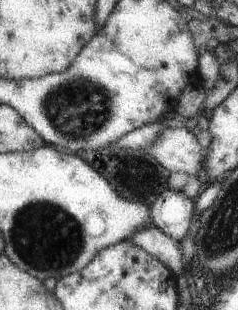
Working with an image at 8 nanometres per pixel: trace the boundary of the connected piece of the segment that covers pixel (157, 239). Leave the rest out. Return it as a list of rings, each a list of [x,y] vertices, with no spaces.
[[[147,224],[127,240],[136,243],[141,250],[148,251],[153,258],[160,259],[173,274],[177,274],[178,277],[185,275],[187,265],[183,264],[181,242],[171,238],[155,225]]]

